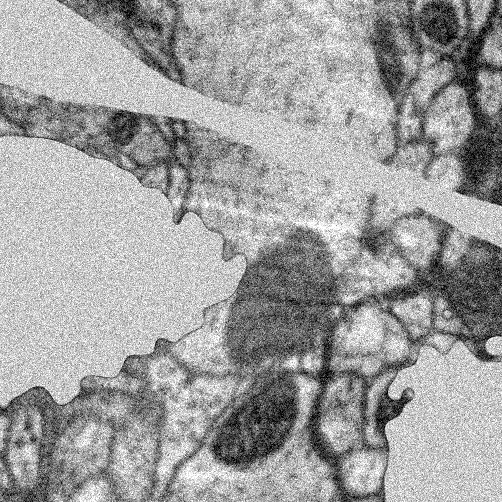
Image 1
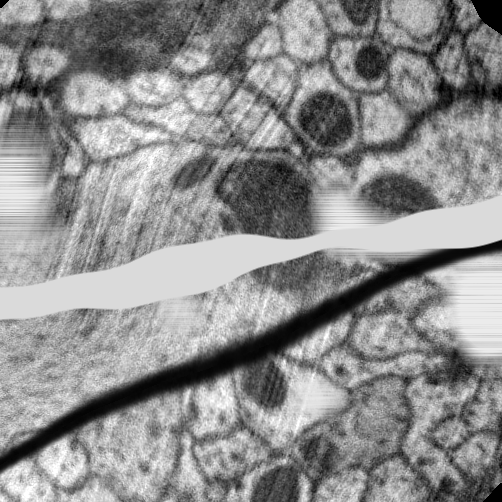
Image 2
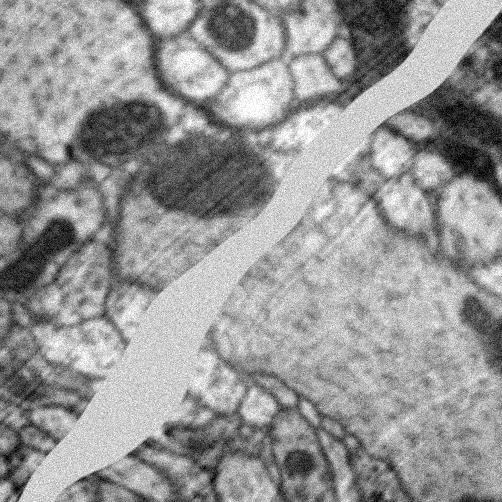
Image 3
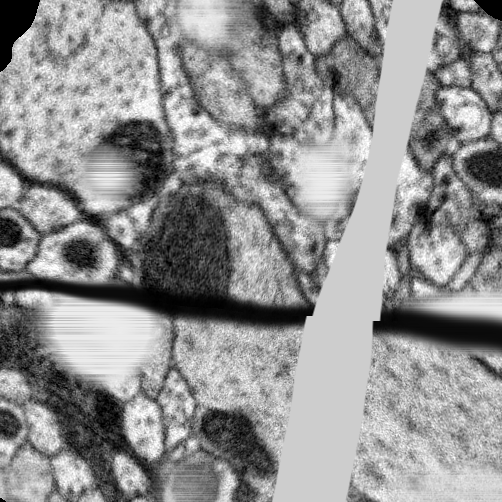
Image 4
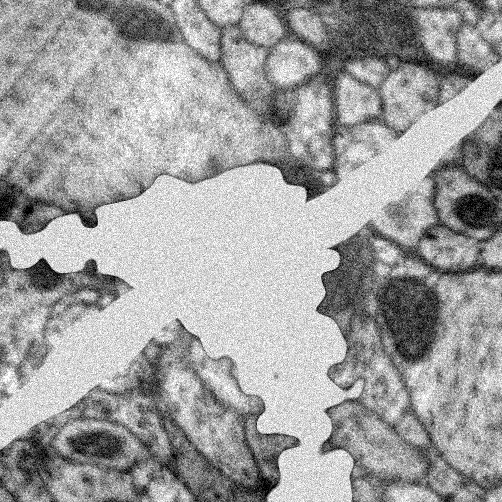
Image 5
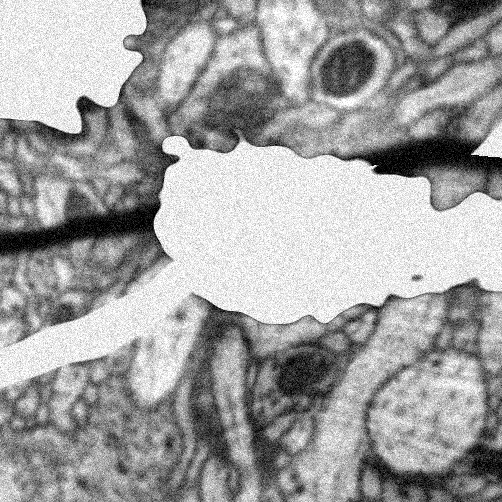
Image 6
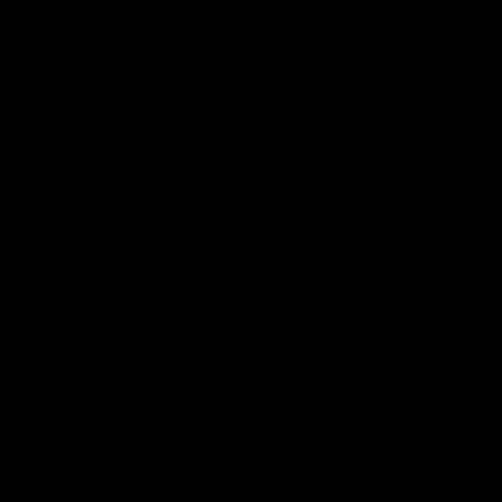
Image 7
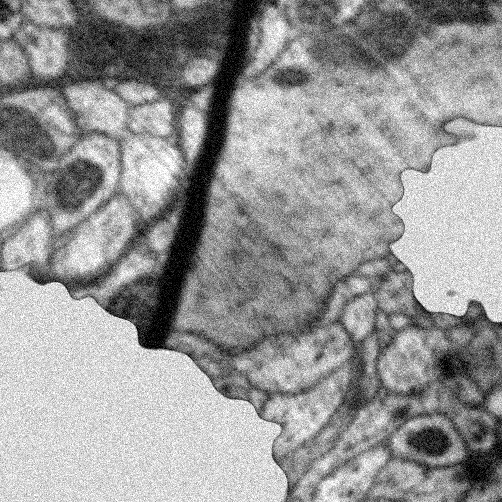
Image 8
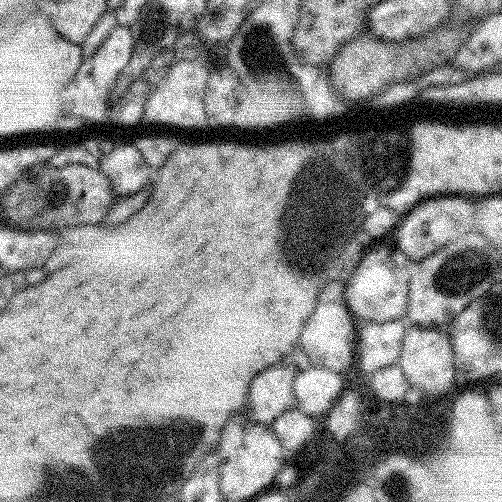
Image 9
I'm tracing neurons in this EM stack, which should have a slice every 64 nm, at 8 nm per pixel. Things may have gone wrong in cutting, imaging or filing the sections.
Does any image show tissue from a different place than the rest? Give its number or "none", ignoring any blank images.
6

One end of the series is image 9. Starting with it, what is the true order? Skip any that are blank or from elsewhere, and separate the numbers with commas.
9, 3, 8, 1, 5, 4, 2

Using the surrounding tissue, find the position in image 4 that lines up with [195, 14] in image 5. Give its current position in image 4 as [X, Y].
[172, 422]

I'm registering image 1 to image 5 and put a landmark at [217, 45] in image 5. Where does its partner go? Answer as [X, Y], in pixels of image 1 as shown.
[408, 142]

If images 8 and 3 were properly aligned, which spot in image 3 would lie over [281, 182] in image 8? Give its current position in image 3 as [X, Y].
[337, 325]

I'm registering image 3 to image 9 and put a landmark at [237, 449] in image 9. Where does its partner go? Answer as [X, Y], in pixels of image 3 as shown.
[468, 242]

